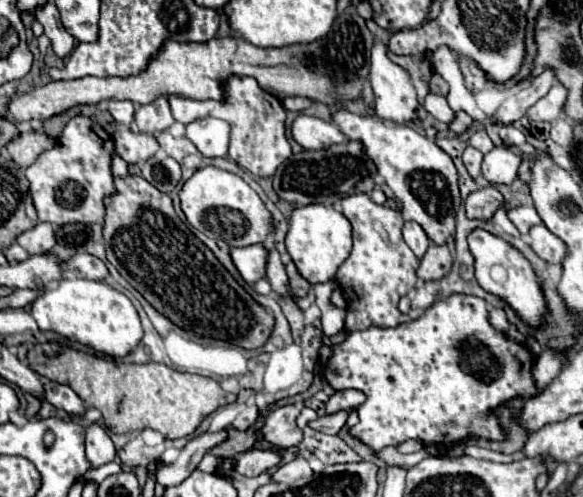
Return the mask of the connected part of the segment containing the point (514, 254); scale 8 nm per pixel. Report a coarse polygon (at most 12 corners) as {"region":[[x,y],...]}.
{"region":[[484,229],[470,233],[480,287],[528,325],[546,313],[524,255]]}

